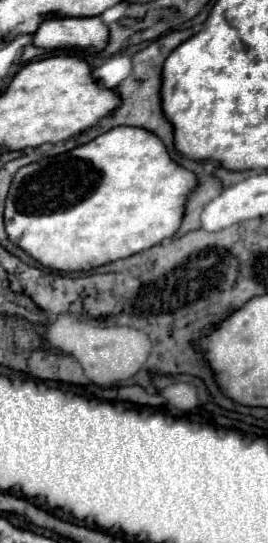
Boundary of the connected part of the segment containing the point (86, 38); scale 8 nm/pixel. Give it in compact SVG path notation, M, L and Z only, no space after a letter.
M99 16L95 18L51 18L33 34L39 48L95 48L101 52L109 42L109 28Z

